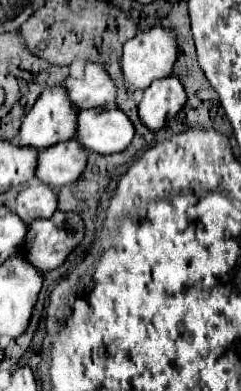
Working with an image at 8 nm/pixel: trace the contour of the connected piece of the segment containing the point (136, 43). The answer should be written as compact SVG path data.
M149 27L141 33L137 33L133 39L129 39L123 47L123 75L127 79L127 85L131 91L143 91L151 85L151 81L167 77L173 73L173 63L177 61L177 35L171 27Z

